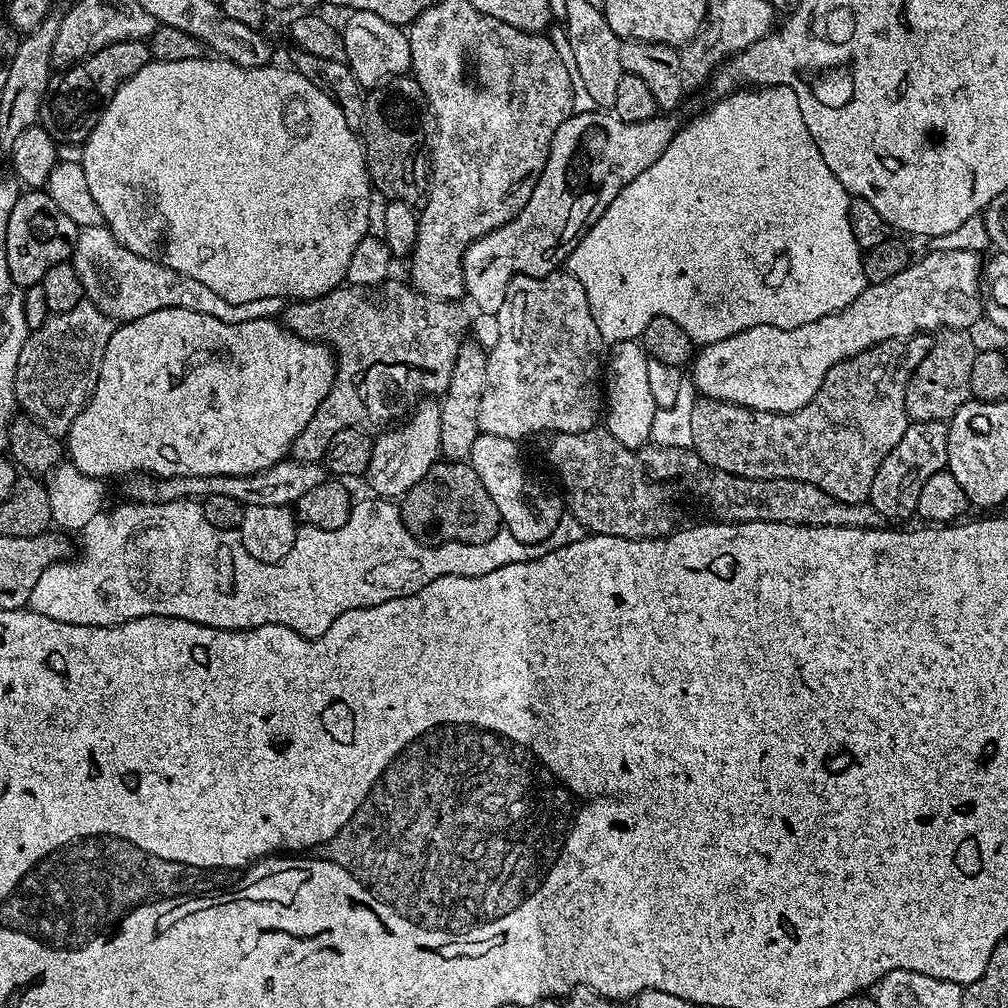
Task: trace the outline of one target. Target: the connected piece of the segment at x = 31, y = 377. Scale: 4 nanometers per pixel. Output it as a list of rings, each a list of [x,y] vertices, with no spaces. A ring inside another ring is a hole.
[[[81,302],[74,306],[74,310],[57,312],[49,315],[42,327],[29,331],[28,341],[22,346],[22,354],[18,354],[18,370],[14,378],[14,390],[16,391],[16,403],[23,415],[37,420],[47,432],[57,438],[67,437],[74,418],[88,404],[92,397],[92,391],[100,377],[100,363],[106,350],[106,342],[110,342],[114,321],[98,306],[87,302]]]

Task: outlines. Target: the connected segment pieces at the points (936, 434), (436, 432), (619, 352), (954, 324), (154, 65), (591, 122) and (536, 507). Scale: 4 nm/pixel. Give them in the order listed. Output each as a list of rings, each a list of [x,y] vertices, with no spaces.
[[[918,420],[909,423],[906,434],[898,438],[898,446],[886,454],[874,482],[870,486],[868,500],[889,521],[904,520],[915,513],[918,494],[922,485],[933,474],[945,471],[948,466],[948,425],[942,420]]]
[[[432,398],[421,399],[411,409],[407,419],[381,432],[384,433],[380,437],[377,435],[372,441],[372,453],[370,454],[370,466],[366,473],[366,481],[368,480],[369,486],[376,491],[373,493],[377,497],[399,498],[441,459],[440,405]]]
[[[623,340],[609,347],[610,358],[604,368],[604,424],[620,444],[630,449],[643,447],[650,439],[656,403],[647,378],[649,356],[639,341]]]
[[[948,249],[942,251],[926,251],[924,257],[917,264],[901,267],[898,274],[894,274],[894,278],[886,278],[886,282],[878,282],[877,284],[869,284],[862,290],[862,294],[858,294],[858,298],[854,298],[854,302],[850,302],[850,306],[846,306],[840,312],[830,314],[826,318],[818,318],[818,322],[806,322],[806,326],[794,326],[793,328],[779,328],[778,326],[750,326],[750,330],[742,330],[738,334],[734,334],[725,340],[719,340],[713,344],[705,344],[695,353],[694,359],[691,361],[692,380],[696,383],[695,391],[701,397],[710,400],[722,400],[726,404],[737,404],[743,408],[753,408],[759,412],[793,412],[802,406],[806,406],[810,402],[810,398],[814,398],[814,394],[818,394],[820,383],[824,380],[825,374],[835,366],[838,362],[849,360],[852,356],[857,356],[859,352],[865,352],[868,348],[873,348],[875,344],[881,344],[887,340],[907,340],[908,337],[917,334],[935,334],[945,328],[963,328],[971,329],[972,323],[976,319],[981,319],[982,313],[985,311],[986,304],[982,299],[982,260],[981,257],[969,249]]]
[[[199,58],[164,62],[153,59],[134,74],[110,98],[98,126],[83,143],[85,182],[98,204],[104,223],[126,246],[147,260],[158,262],[183,276],[203,282],[226,302],[251,302],[254,298],[283,296],[289,301],[316,300],[341,287],[347,281],[350,258],[358,242],[369,235],[368,219],[372,216],[374,189],[364,161],[364,146],[357,129],[351,128],[342,110],[310,78],[302,78],[291,67],[240,68],[229,60]]]
[[[591,110],[592,112],[573,111],[572,115],[554,130],[554,138],[550,142],[550,150],[546,158],[546,166],[522,210],[510,222],[498,226],[490,234],[478,238],[469,244],[464,252],[464,286],[470,299],[482,315],[495,318],[498,310],[502,310],[502,302],[506,298],[506,286],[518,275],[549,276],[567,261],[568,255],[578,246],[578,242],[592,229],[594,222],[602,218],[606,206],[614,202],[614,198],[638,174],[642,174],[651,164],[658,162],[670,146],[678,131],[675,115],[657,114],[646,122],[626,123],[608,110]]]
[[[481,432],[478,438],[474,438],[474,446],[470,446],[468,460],[478,478],[482,478],[482,486],[486,486],[494,506],[498,506],[500,522],[506,531],[514,534],[518,542],[543,544],[550,534],[554,534],[554,526],[558,526],[558,522],[566,515],[566,500],[555,487],[547,488],[524,465],[520,447],[517,441],[510,438],[498,438],[498,434]]]

